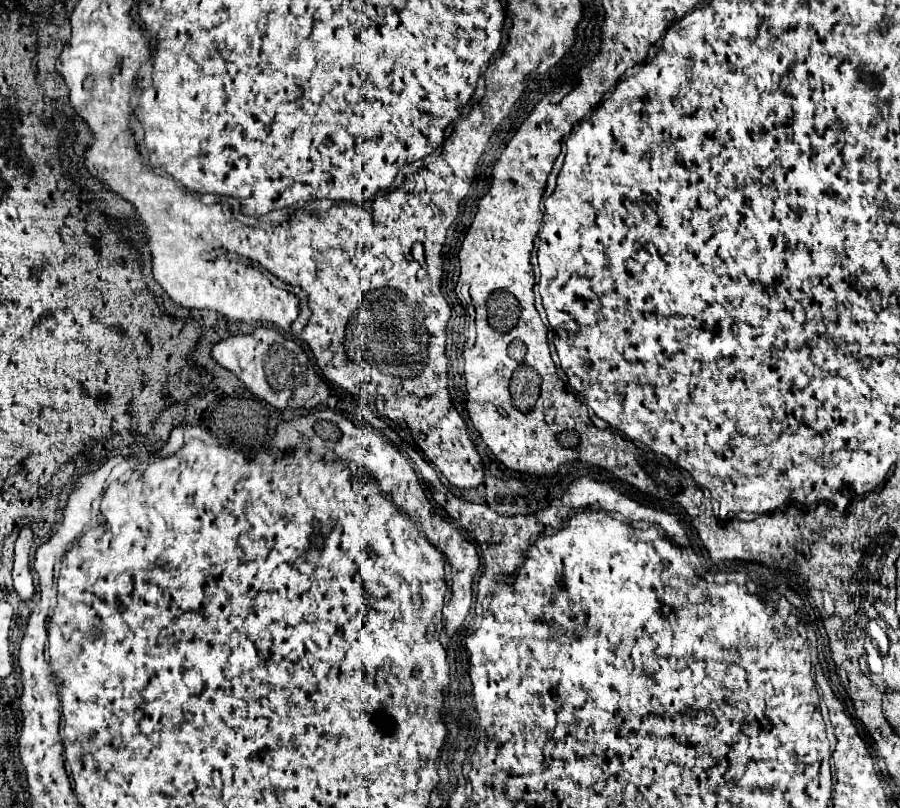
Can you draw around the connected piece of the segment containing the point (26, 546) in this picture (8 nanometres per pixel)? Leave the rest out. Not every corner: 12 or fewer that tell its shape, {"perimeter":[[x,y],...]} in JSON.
{"perimeter":[[22,529],[14,555],[14,589],[22,601],[36,593],[30,571],[32,531]]}

